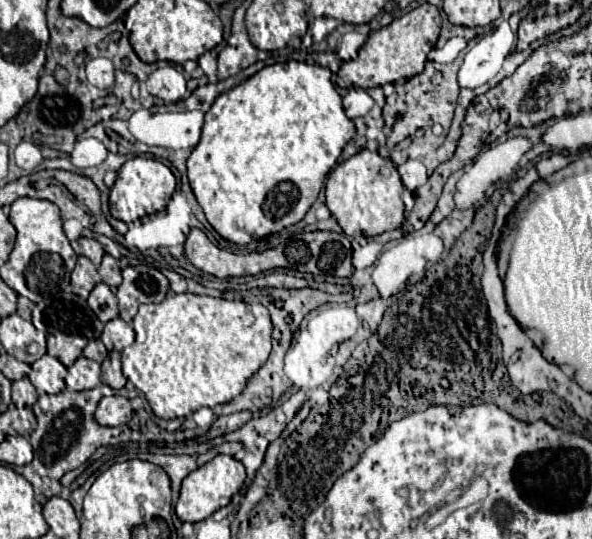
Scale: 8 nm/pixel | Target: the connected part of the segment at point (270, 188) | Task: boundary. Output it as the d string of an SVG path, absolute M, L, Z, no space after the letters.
M299 61L275 63L215 99L205 113L201 141L187 159L187 177L213 229L230 242L246 245L305 217L343 147L353 137L355 125L343 111L341 95L331 83L329 69Z

